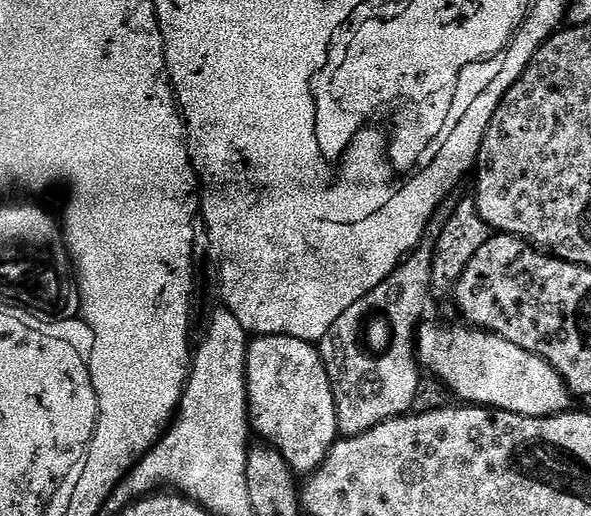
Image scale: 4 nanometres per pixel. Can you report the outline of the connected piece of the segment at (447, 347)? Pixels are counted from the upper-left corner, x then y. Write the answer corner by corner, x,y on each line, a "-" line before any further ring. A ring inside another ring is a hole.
430,321
421,324
417,332
416,338
416,352
420,365
428,372
428,370
436,377
438,377
456,396
460,397
468,405
483,408
499,409
502,412
524,415
528,418
548,418
555,417
557,414
569,412
572,405
572,394
566,385
563,377
552,367
546,360
540,359
539,356
532,355
530,351
524,351
523,348
517,347
516,344
503,337
496,336
494,333
487,333
485,330
471,329
466,325
440,325
438,323
430,323

